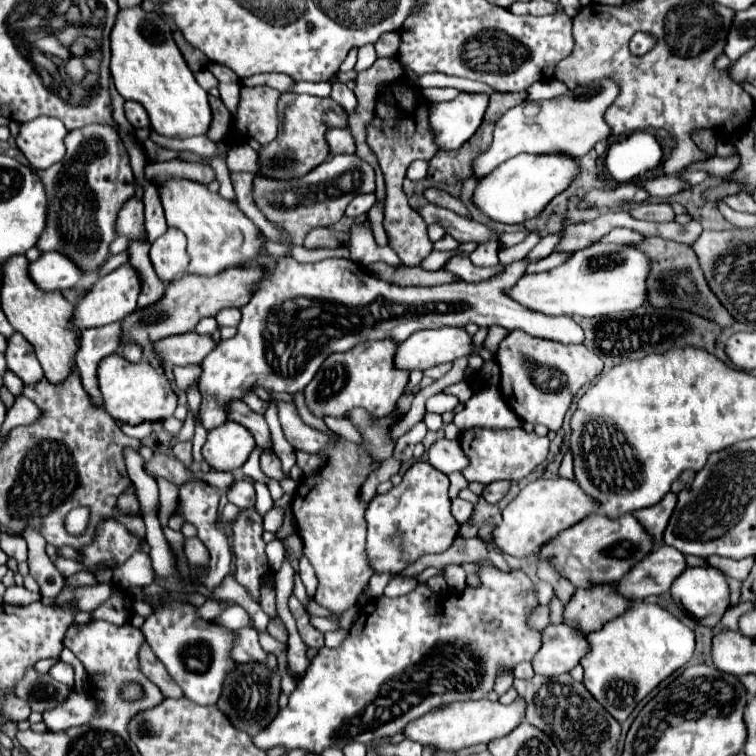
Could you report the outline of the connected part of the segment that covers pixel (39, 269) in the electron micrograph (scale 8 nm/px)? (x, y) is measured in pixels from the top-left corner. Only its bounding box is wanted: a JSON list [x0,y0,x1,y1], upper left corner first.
[29,251,83,291]

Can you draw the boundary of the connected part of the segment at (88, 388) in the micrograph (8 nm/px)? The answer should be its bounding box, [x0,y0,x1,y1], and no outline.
[77,325,121,407]

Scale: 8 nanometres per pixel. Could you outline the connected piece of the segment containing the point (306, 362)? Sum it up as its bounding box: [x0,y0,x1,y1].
[201,233,585,431]

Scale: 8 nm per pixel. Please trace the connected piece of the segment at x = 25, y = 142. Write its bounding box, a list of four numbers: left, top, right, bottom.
[17,117,67,169]

